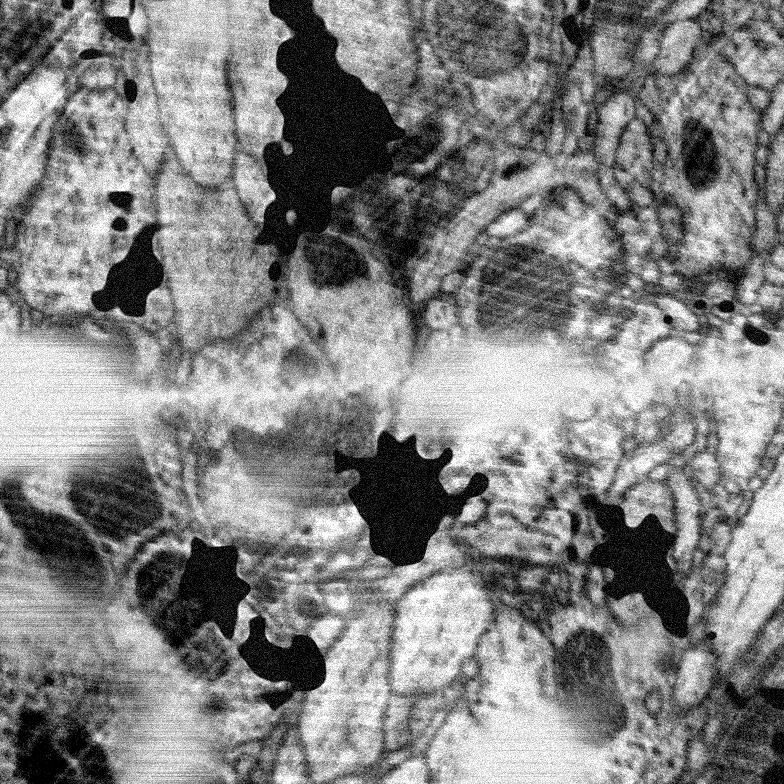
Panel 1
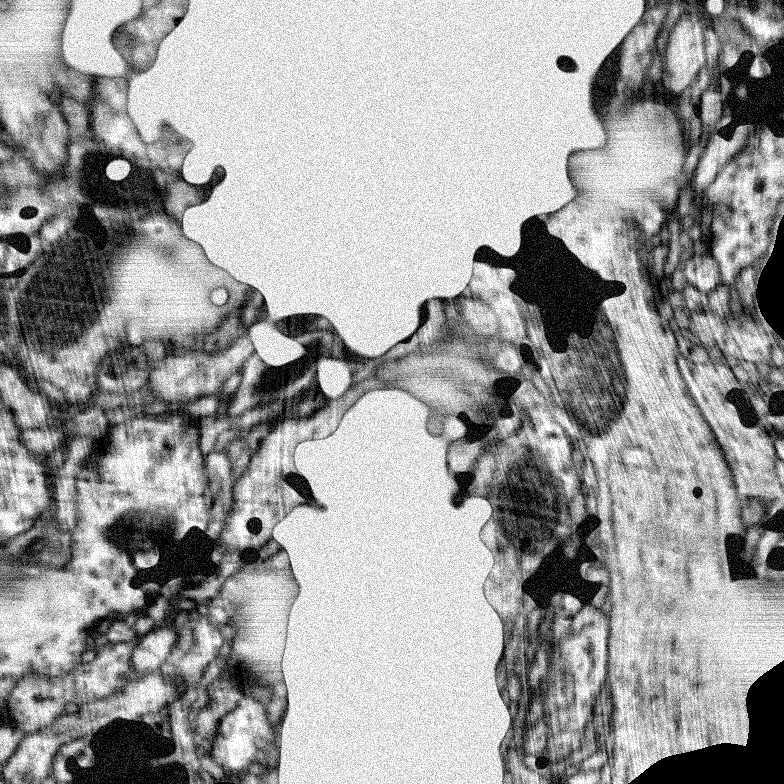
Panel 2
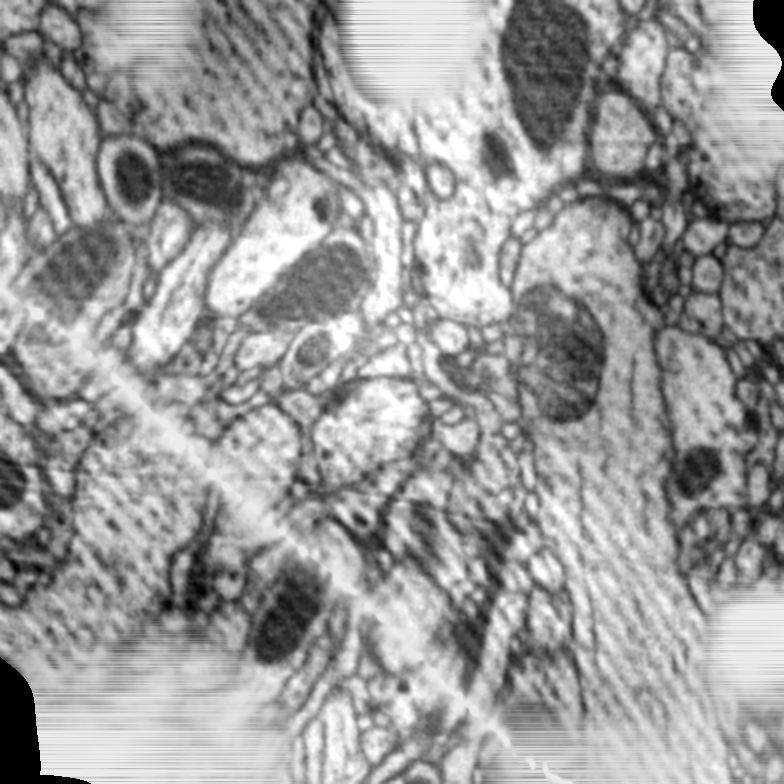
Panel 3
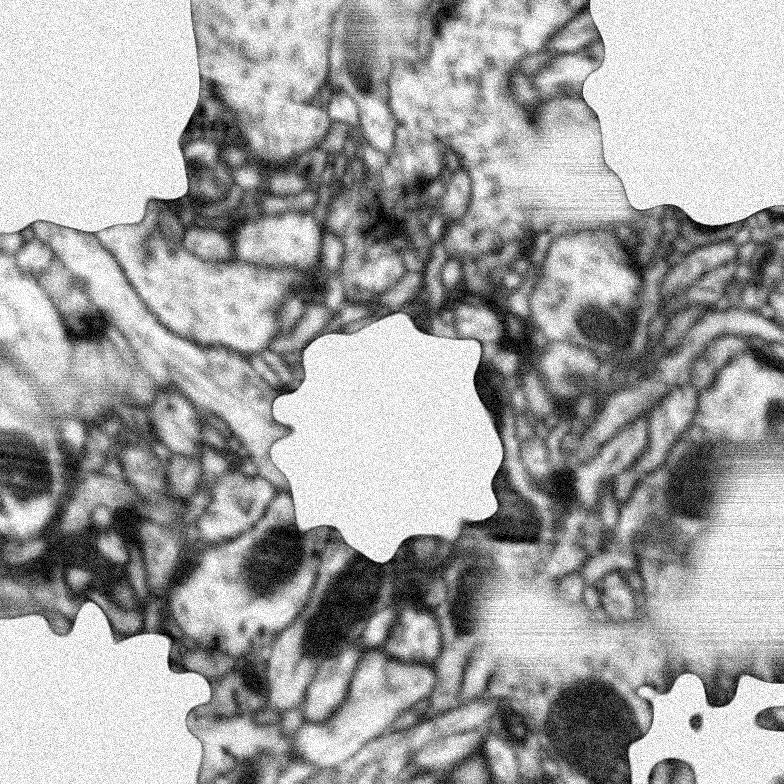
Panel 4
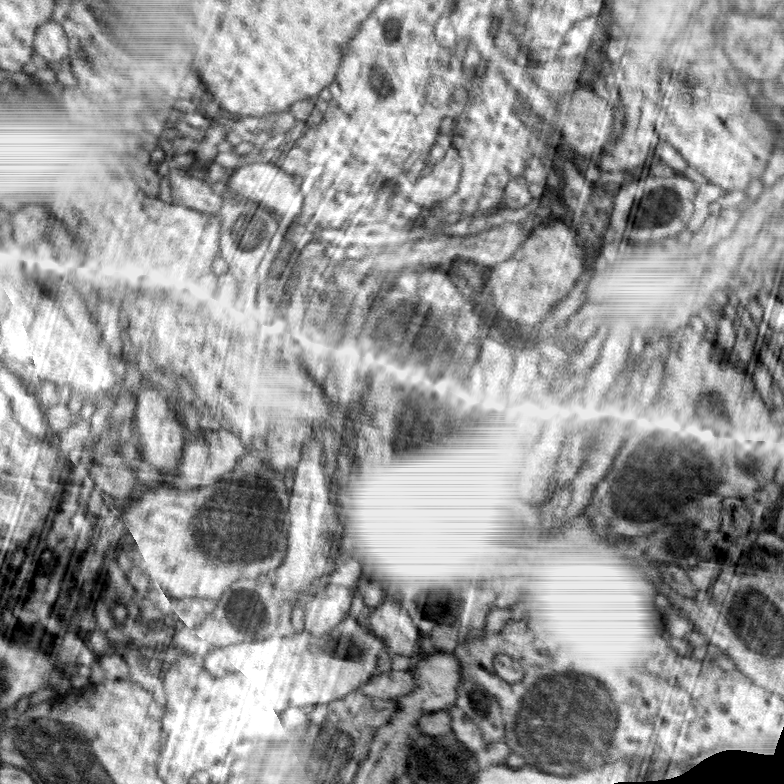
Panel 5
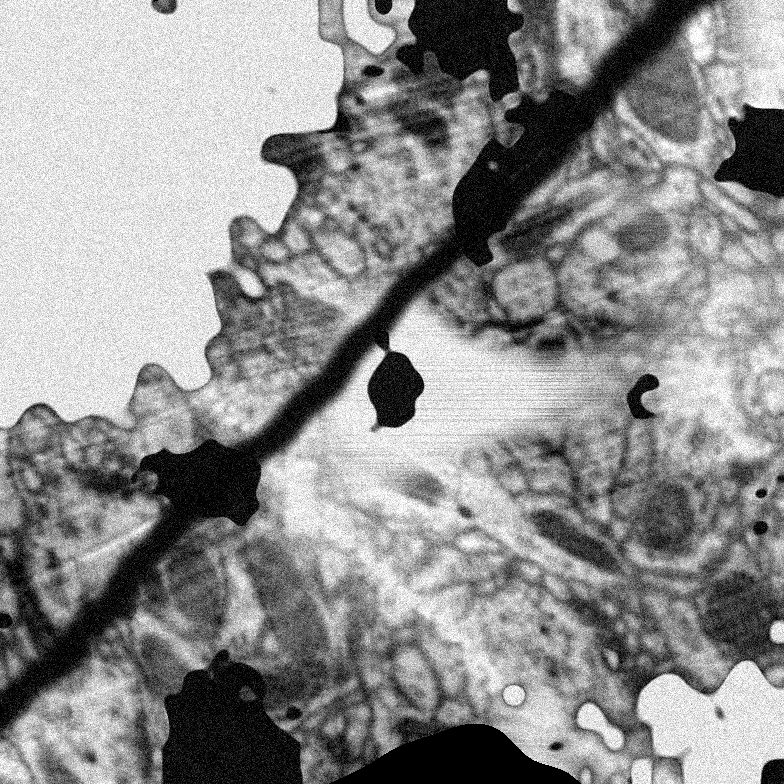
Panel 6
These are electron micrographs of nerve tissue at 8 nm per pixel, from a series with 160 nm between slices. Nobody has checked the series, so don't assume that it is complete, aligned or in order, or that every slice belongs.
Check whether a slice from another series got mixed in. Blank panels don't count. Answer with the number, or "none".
1

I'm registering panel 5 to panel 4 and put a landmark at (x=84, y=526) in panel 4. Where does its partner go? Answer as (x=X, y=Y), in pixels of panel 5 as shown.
(x=78, y=538)

